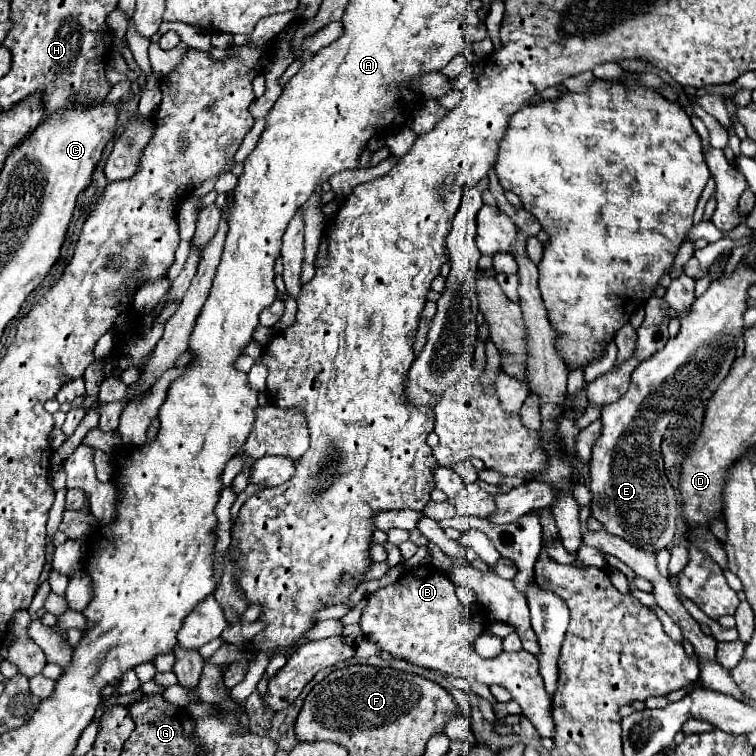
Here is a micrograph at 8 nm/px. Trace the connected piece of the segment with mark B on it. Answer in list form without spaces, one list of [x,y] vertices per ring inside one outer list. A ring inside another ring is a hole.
[[[426,565],[416,567],[396,583],[368,595],[368,605],[360,619],[364,635],[374,639],[396,659],[462,677],[466,681],[478,681],[484,685],[496,683],[506,687],[536,731],[544,737],[552,737],[552,701],[538,673],[538,659],[524,649],[518,653],[504,651],[496,659],[480,657],[474,643],[478,635],[484,633],[484,623],[488,623],[486,609],[480,607],[480,613],[468,613],[468,609],[456,597],[454,583],[448,579],[448,575],[442,575],[438,569]]]

